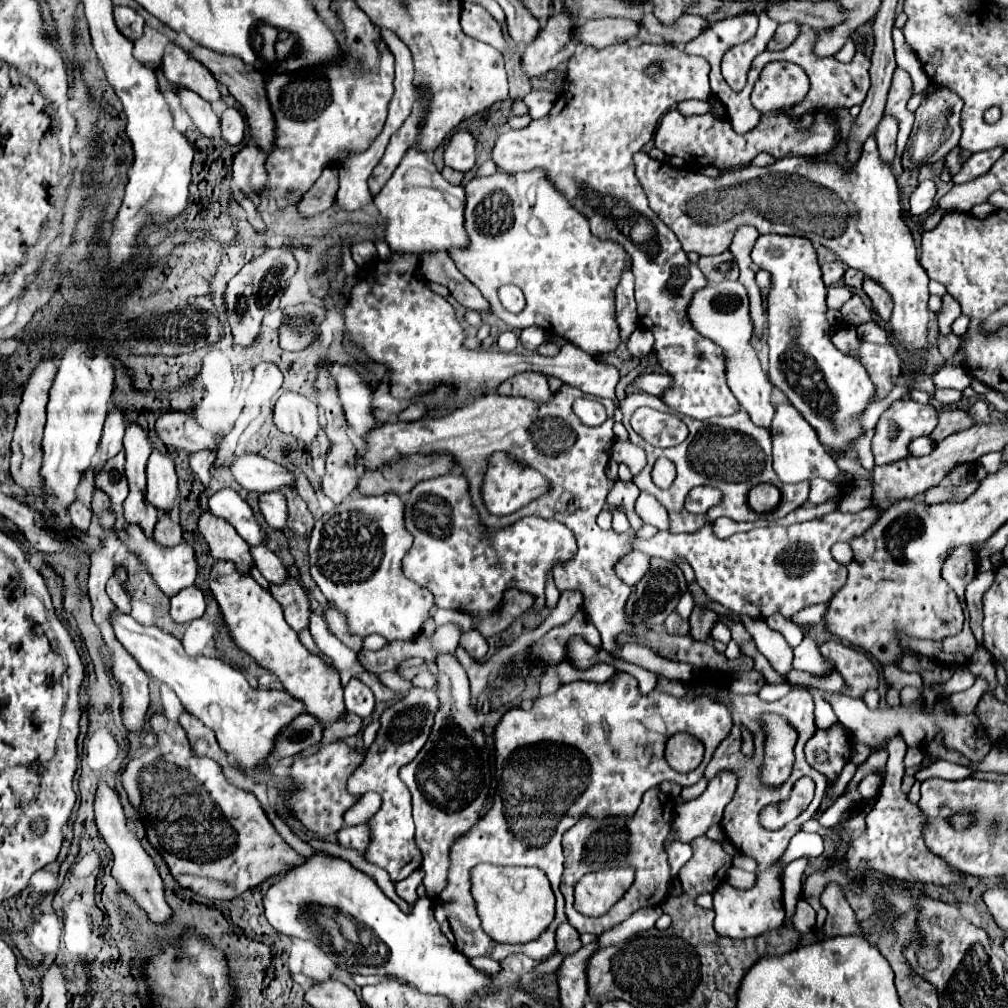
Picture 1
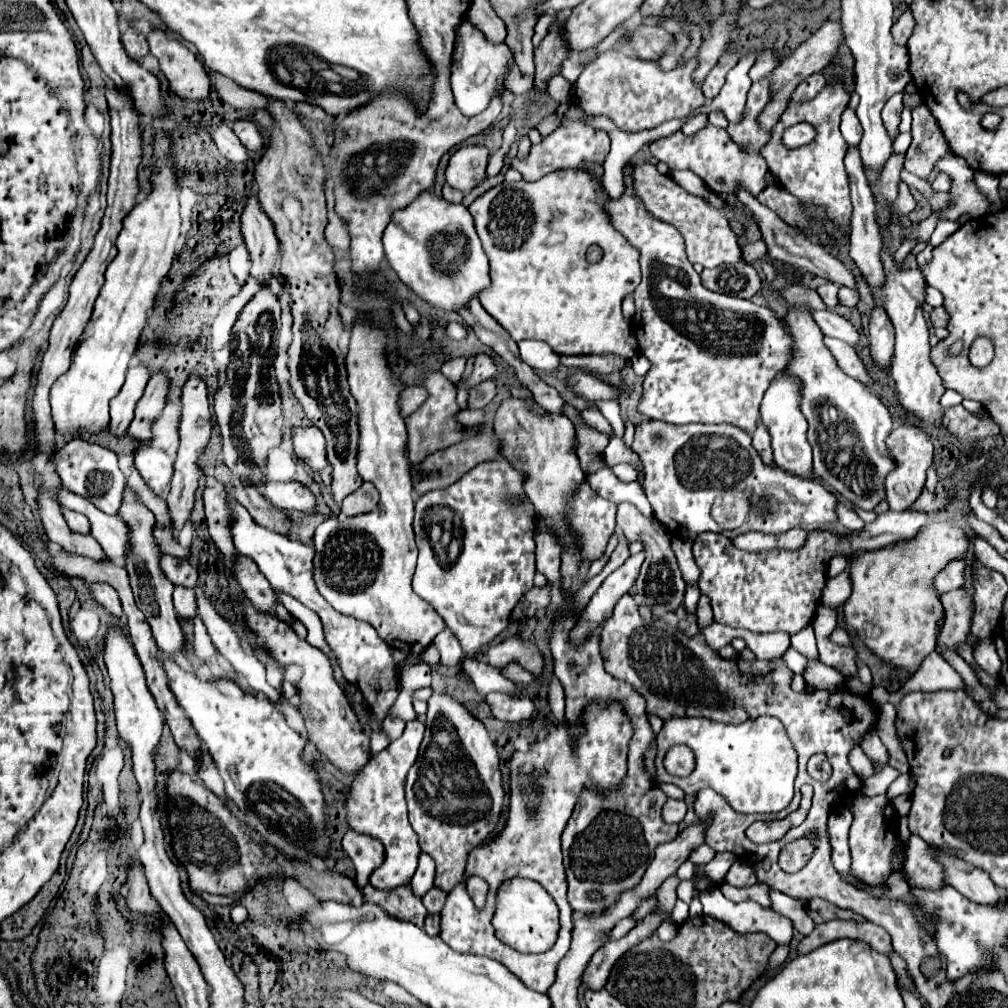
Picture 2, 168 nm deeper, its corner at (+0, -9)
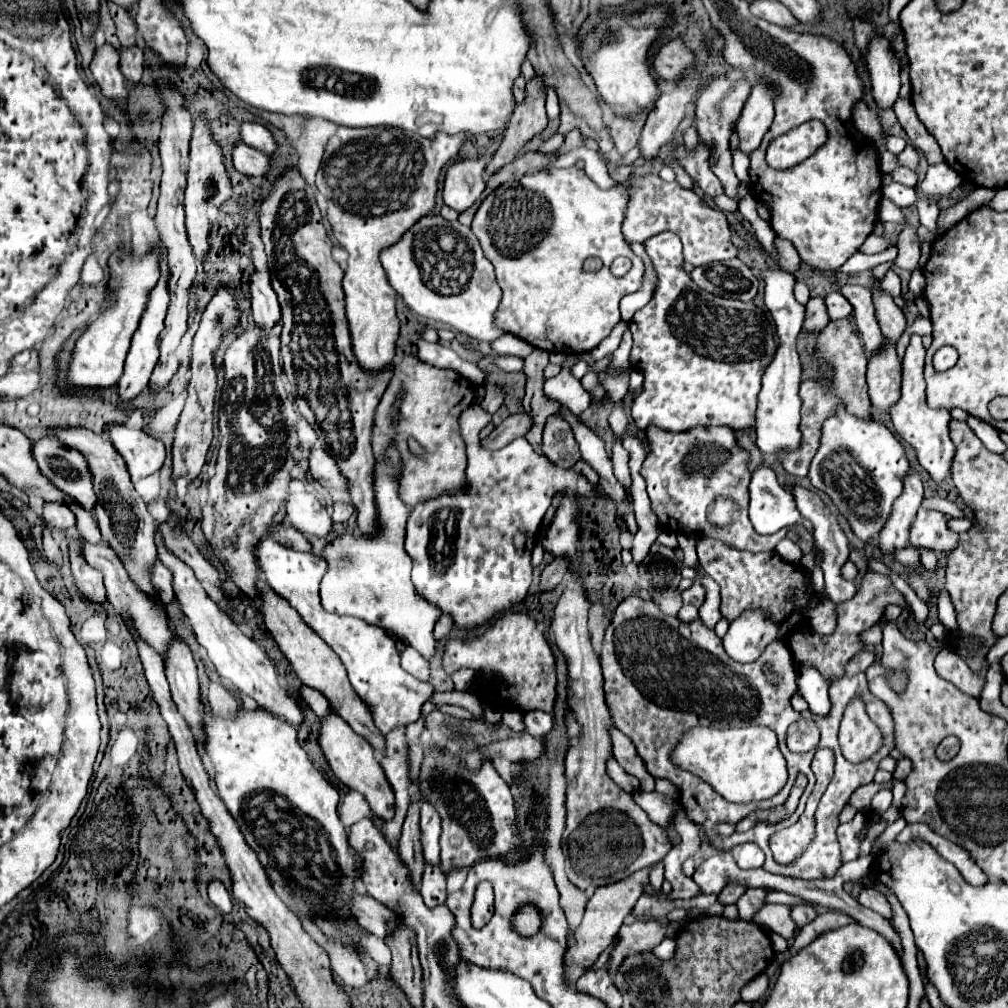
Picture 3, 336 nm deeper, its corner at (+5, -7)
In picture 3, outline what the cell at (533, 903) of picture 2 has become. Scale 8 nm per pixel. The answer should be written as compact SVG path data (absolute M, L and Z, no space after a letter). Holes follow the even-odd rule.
M522 906L518 914L514 914L514 930L524 938L536 934L542 928L542 914L538 914L536 906Z

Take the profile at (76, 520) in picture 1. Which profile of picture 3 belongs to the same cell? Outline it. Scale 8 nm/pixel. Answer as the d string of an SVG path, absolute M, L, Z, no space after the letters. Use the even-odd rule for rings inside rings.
M48 502L44 506L42 518L48 522L48 526L56 528L74 528L74 512L66 504L56 504Z

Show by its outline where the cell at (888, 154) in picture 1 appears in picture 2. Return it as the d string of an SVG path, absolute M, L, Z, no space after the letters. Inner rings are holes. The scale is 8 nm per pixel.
M895 94L891 96L887 102L885 102L885 108L883 108L883 122L885 122L885 128L889 132L891 138L895 138L897 134L897 126L901 122L901 110L903 110L903 102L901 102L901 94Z

